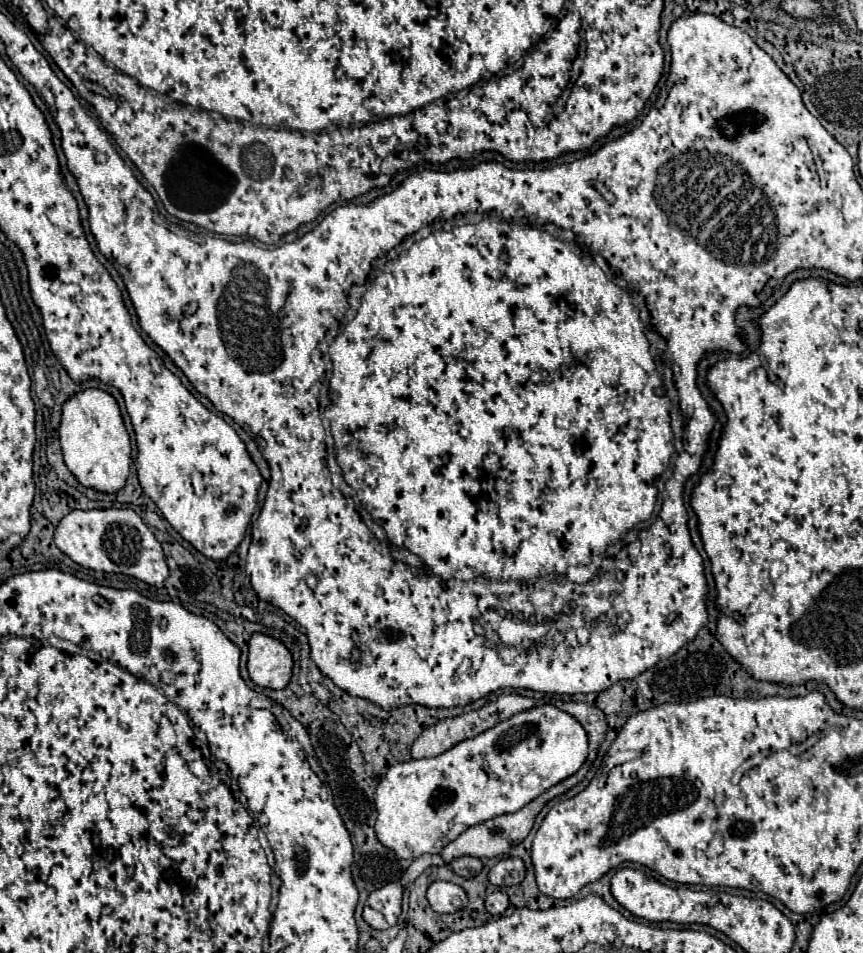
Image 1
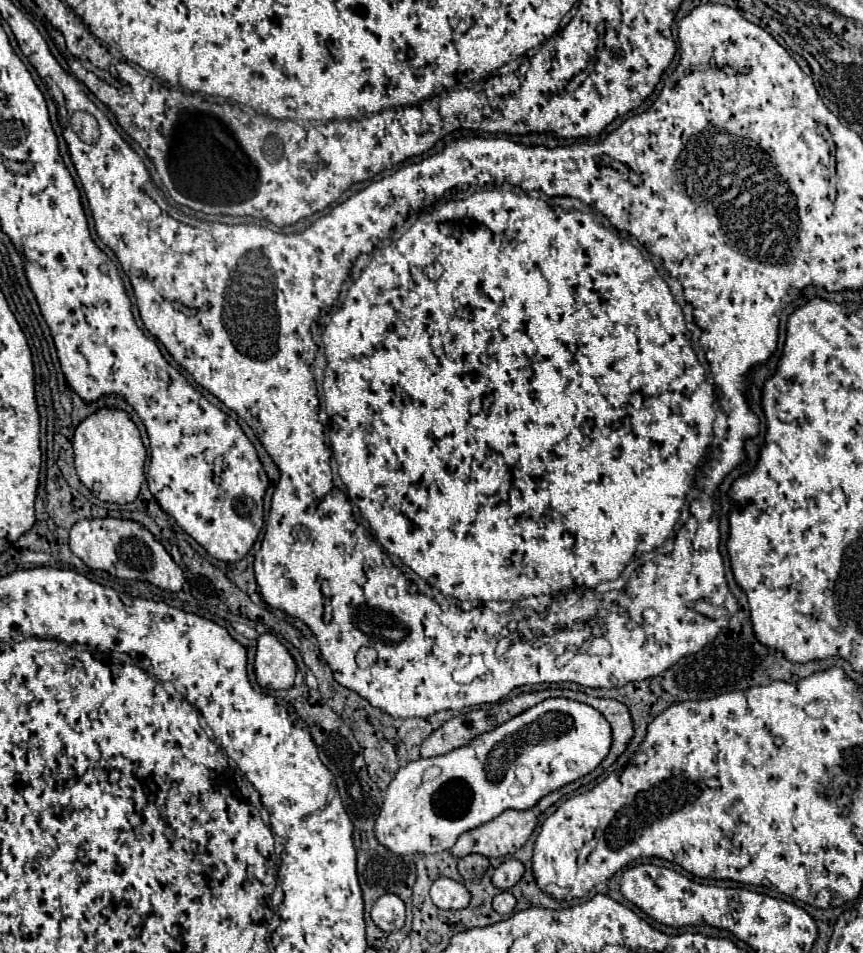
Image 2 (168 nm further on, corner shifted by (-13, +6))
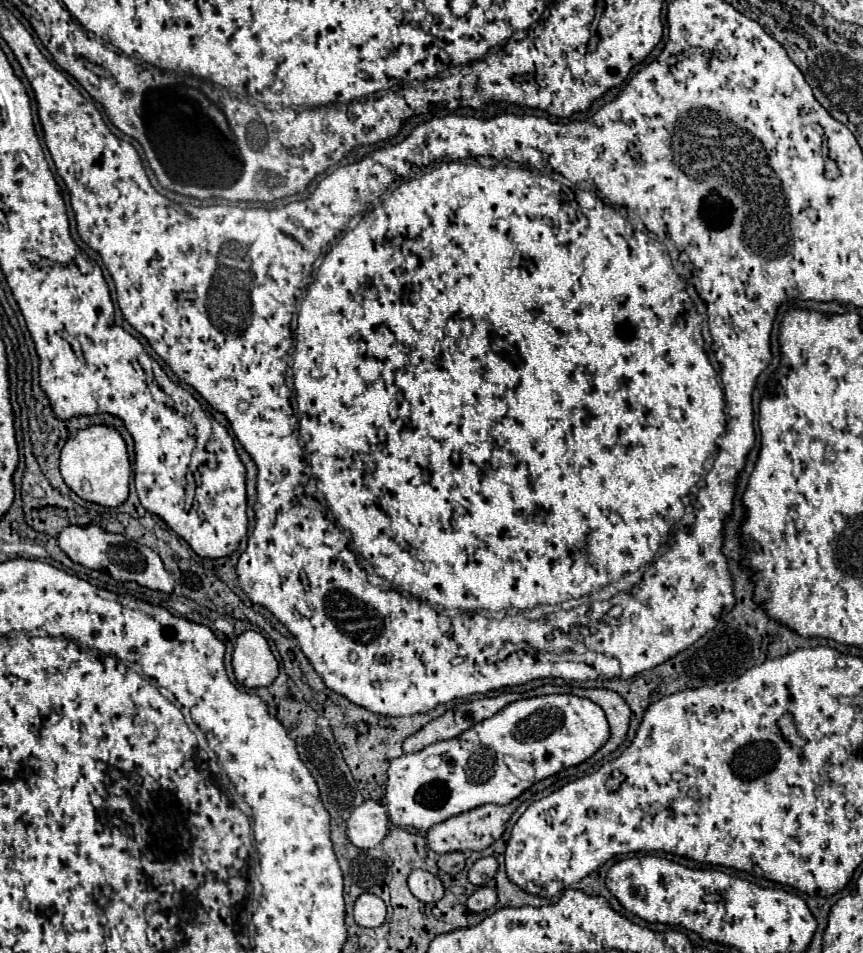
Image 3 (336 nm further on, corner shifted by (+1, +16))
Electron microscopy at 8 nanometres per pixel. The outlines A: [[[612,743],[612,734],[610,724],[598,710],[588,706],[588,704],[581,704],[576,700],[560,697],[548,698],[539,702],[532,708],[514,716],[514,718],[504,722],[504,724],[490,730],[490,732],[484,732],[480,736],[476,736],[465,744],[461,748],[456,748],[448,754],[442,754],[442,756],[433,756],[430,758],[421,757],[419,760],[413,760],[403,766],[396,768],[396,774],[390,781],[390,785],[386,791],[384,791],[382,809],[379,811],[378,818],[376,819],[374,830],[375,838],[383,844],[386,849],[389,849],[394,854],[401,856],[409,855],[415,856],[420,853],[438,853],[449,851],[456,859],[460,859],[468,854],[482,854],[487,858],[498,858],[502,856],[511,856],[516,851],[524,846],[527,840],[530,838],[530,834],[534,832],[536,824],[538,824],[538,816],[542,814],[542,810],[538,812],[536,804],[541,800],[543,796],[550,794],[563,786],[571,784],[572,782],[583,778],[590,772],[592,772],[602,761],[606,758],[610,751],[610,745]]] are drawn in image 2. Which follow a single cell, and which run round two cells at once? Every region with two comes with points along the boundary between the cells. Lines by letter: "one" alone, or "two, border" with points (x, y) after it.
A: two, border (535, 806), (528, 809), (504, 809), (492, 819), (467, 829), (449, 848), (449, 851)

